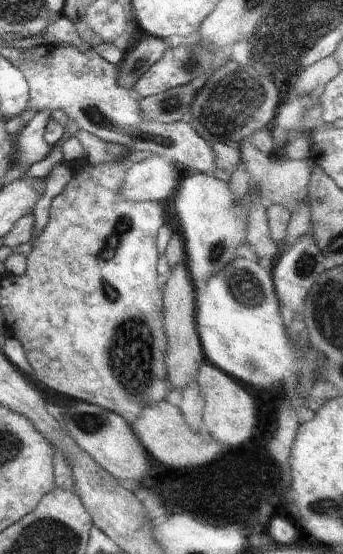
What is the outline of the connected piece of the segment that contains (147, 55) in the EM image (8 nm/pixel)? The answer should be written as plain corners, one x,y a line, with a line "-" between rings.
148,37
142,40
132,52
124,54
123,60
117,65
117,84
126,91
134,89
136,82
158,61
163,58
163,53
167,50
162,43
162,39

